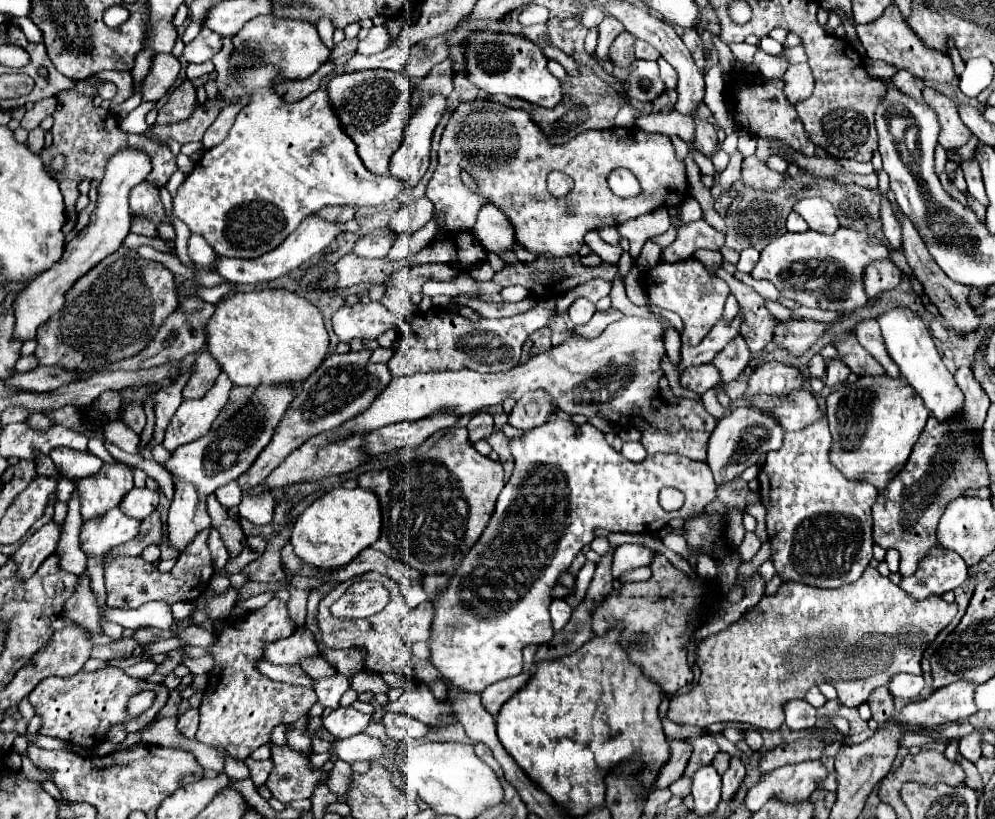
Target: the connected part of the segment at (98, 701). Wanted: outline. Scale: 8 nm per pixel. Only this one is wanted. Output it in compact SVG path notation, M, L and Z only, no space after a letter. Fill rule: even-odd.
M106 667L98 671L80 669L76 675L70 675L70 677L42 679L30 693L30 703L34 705L36 715L42 717L42 729L40 729L42 735L56 737L84 749L94 749L106 739L106 733L112 725L128 723L128 733L134 733L146 727L156 717L156 713L166 705L168 697L170 697L170 691L162 683L132 679L120 667ZM144 689L156 691L154 705L138 719L128 719L126 701Z

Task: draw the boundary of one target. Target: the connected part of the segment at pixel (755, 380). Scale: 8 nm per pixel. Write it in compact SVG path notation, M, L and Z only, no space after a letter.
M772 361L752 373L746 393L748 395L754 395L754 393L784 395L794 389L802 389L802 385L804 385L802 373L796 367L788 367L788 365Z

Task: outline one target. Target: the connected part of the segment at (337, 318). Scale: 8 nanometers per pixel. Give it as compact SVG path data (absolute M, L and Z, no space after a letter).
M380 301L342 305L332 315L332 329L342 343L352 339L378 339L392 327L392 317Z

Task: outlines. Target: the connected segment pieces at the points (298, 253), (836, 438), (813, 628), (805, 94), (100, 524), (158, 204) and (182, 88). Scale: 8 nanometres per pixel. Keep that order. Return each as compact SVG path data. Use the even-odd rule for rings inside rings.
M318 213L306 217L298 229L294 233L290 233L290 237L286 237L286 241L276 247L274 251L256 257L256 259L228 259L228 257L220 257L218 261L218 273L236 285L256 285L256 283L266 283L272 281L276 277L282 277L298 267L302 267L304 263L312 261L314 257L318 257L326 247L330 247L330 243L344 231L358 231L358 223L356 221L348 221L348 223L332 223L322 219Z
M860 377L856 383L842 385L826 397L826 415L830 421L832 449L830 461L850 481L868 481L878 491L906 465L918 435L922 433L930 411L914 389L900 377Z
M868 567L858 581L854 581L850 585L844 585L844 587L838 587L838 589L818 589L818 587L810 587L810 585L802 585L802 583L782 583L776 595L762 597L760 603L754 609L750 609L748 613L744 613L728 629L724 629L724 631L720 631L716 635L710 635L710 637L706 637L706 639L702 639L698 643L698 647L696 647L696 665L700 669L700 679L698 679L698 683L694 685L694 689L690 693L676 695L670 701L668 719L674 721L674 723L678 723L678 725L700 725L700 727L708 727L712 723L722 723L722 721L740 721L740 723L750 723L750 725L754 725L758 729L776 731L784 723L784 709L782 709L782 705L786 701L790 701L790 699L802 699L812 685L820 685L824 681L836 687L838 699L840 699L842 705L846 705L846 707L858 707L858 705L862 705L868 699L868 695L876 687L888 685L888 681L890 681L892 675L896 675L896 673L914 673L914 675L920 675L920 659L922 659L924 649L928 647L928 641L932 641L954 619L954 615L956 615L956 605L954 603L950 605L942 597L930 597L930 599L924 599L924 601L912 601L910 597L906 597L906 593L898 585L894 585L888 577L882 577L878 573L878 569L874 569L874 567ZM826 627L830 627L828 633L840 631L842 635L826 639L822 635L826 631Z
M808 63L790 65L784 75L784 93L790 105L796 105L812 95L814 77Z
M110 509L104 517L88 521L80 531L80 547L92 555L104 555L112 547L134 539L140 531L140 523L126 517L122 509Z
M142 181L132 189L132 193L130 193L130 211L132 211L132 215L140 215L140 217L150 219L156 227L162 225L162 223L172 225L172 215L168 215L166 207L160 199L158 187L148 183L148 181Z
M186 79L176 89L170 91L166 105L158 109L158 119L154 125L170 125L188 119L196 109L196 89Z

